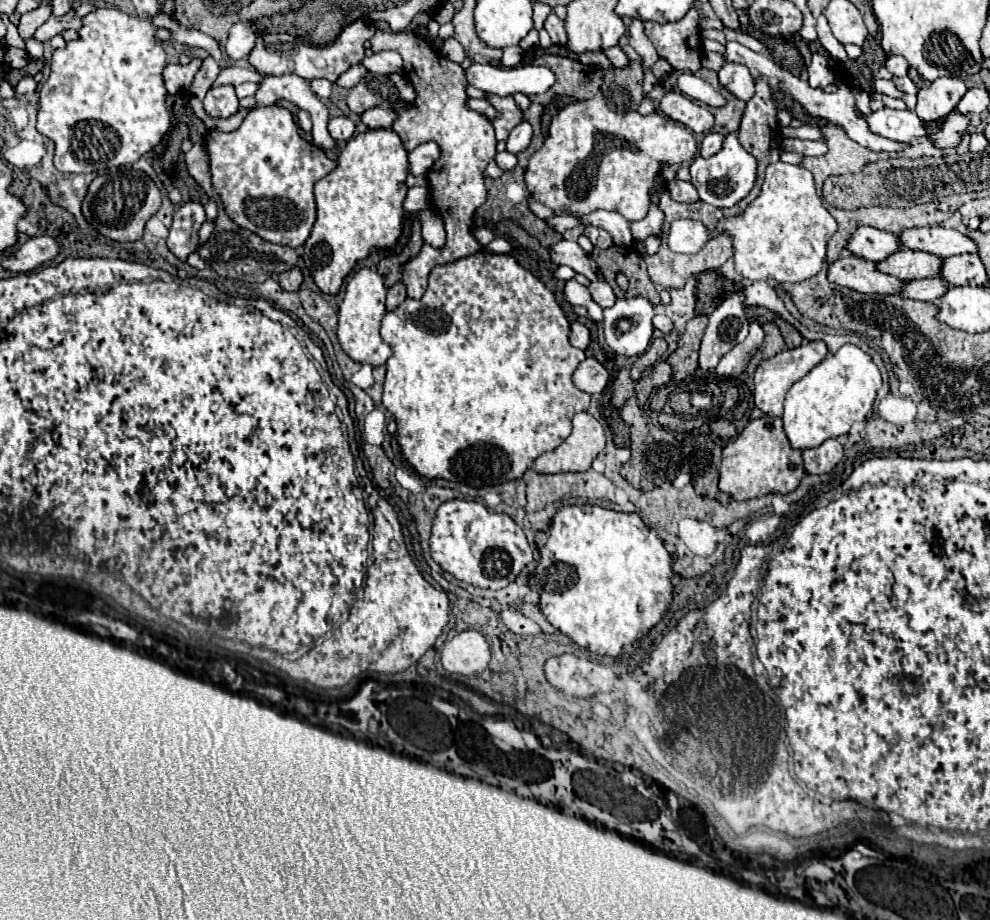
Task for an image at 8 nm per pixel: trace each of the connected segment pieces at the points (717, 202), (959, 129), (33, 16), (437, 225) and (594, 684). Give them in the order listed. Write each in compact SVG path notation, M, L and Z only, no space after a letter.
M734 133L724 135L724 145L720 153L704 159L696 157L690 165L690 183L698 189L698 195L704 203L714 207L732 207L740 199L744 199L756 181L756 159L738 143Z
M952 111L946 117L946 123L942 125L942 129L930 137L934 139L934 143L938 147L956 147L960 143L960 137L964 135L966 127L968 127L968 119L962 113Z
M42 5L42 7L38 7L36 11L30 11L30 13L22 15L22 19L20 19L20 23L18 23L18 33L20 33L20 37L22 37L24 41L28 41L28 39L34 35L34 31L36 31L44 21L48 21L48 17L50 17L50 5Z
M426 209L420 213L420 223L422 223L422 237L426 243L434 245L434 247L444 247L444 241L446 241L446 233L444 233L444 223L442 219Z
M576 655L550 657L544 665L546 679L552 687L570 697L588 699L596 693L610 693L614 685L614 671L618 667L606 667Z

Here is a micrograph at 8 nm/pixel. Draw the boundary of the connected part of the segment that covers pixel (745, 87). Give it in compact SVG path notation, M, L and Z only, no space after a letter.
M726 63L718 71L718 79L720 79L722 87L726 87L734 97L738 97L742 101L748 101L754 95L754 79L748 73L748 69L744 69L744 65Z

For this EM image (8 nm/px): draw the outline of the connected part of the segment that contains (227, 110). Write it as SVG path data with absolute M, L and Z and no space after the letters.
M232 85L212 87L206 93L204 109L214 119L228 119L228 117L232 117L238 111L238 97L234 93L234 87Z

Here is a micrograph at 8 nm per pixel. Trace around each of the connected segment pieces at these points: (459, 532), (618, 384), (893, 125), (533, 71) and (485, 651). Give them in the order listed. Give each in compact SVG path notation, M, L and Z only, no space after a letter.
M446 501L440 505L430 537L432 559L456 579L482 589L502 589L532 561L524 531L506 513L488 511L478 501Z
M620 369L614 385L612 385L612 405L620 409L634 393L634 381L628 377L628 369Z
M880 109L872 115L860 113L860 117L864 117L868 121L868 127L872 129L872 133L892 139L892 141L902 141L902 143L910 143L916 137L922 137L924 133L928 133L928 129L924 129L924 125L932 125L932 121L926 123L908 109L906 111Z
M474 63L466 69L466 78L470 85L496 95L538 95L554 85L554 73L548 67L534 65L502 69L490 64Z
M462 631L450 639L440 653L442 667L448 673L478 675L488 667L490 645L478 631Z

